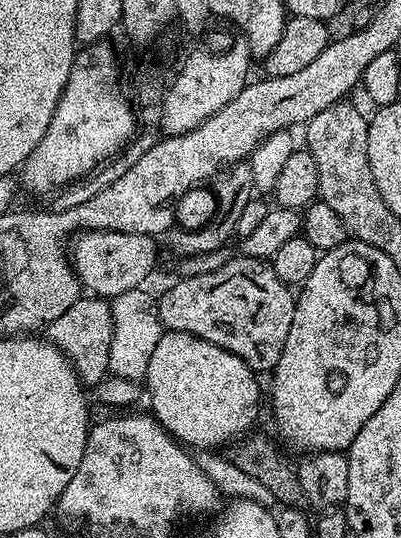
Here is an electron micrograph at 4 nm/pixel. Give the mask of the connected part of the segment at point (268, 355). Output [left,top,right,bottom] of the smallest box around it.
[158,256,296,370]

